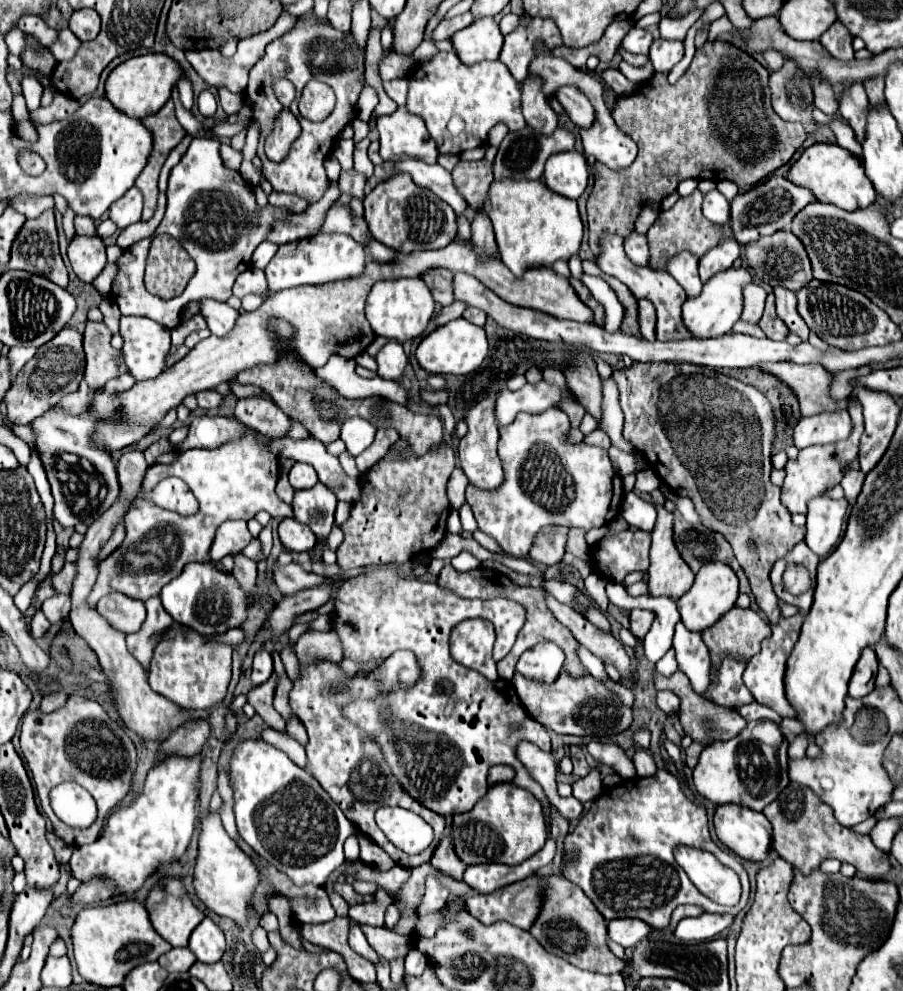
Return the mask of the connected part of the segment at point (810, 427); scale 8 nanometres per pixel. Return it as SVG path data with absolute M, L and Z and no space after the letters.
M845 410L821 412L811 418L801 418L793 430L793 442L797 448L813 444L829 444L845 440L851 432L851 418Z

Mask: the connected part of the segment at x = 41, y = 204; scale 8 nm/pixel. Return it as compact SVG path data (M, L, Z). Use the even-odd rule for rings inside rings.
M19 194L17 198L13 198L13 208L19 210L21 214L25 214L27 218L37 218L43 210L54 207L54 199L52 196L33 196L33 194Z

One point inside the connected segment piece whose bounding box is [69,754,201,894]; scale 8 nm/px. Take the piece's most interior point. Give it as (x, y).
(155, 829)

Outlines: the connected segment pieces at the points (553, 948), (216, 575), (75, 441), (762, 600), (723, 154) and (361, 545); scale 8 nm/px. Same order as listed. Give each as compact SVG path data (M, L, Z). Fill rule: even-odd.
M549 876L549 898L545 898L545 910L533 924L531 934L551 954L565 958L573 966L597 974L623 972L623 960L619 960L607 946L607 922L583 890L563 876Z
M193 562L185 566L181 578L175 578L161 590L163 608L179 624L193 628L199 634L225 634L231 628L239 628L247 620L247 594L241 590L233 574L217 570L211 562Z
M53 408L43 416L35 418L31 424L33 430L33 448L39 452L51 492L55 498L55 518L63 526L75 526L79 522L95 522L119 496L117 472L109 452L97 450L91 446L93 420L83 416L73 416L63 408ZM63 454L75 454L75 466L67 464Z
M633 362L627 372L613 372L613 380L619 388L619 404L625 414L623 438L633 444L633 448L645 458L647 466L661 478L661 482L673 488L677 496L687 496L693 500L697 514L709 530L725 536L739 566L749 578L755 602L767 614L769 622L777 622L781 616L777 606L779 598L771 588L769 572L773 564L785 556L785 552L805 538L805 528L799 528L791 522L791 514L781 502L781 488L773 486L769 480L769 454L775 440L775 422L769 400L755 386L743 384L741 380L715 368L697 364ZM749 538L757 540L757 552L747 550Z
M715 40L713 44L711 44L711 42L705 42L705 46L695 52L695 58L693 58L689 70L685 72L685 76L683 76L675 86L667 84L667 76L655 74L655 80L653 80L651 88L649 88L649 82L647 82L647 84L641 86L639 94L619 98L617 110L613 112L613 120L617 122L619 130L625 132L625 134L637 144L639 154L637 154L635 162L629 166L629 170L623 170L623 172L619 172L619 174L615 174L615 172L611 172L609 168L597 164L599 178L595 180L593 192L589 194L589 200L587 200L587 214L589 214L589 248L591 248L591 252L593 252L595 256L601 254L601 246L599 246L601 234L617 234L617 236L629 234L629 230L633 228L633 222L635 222L635 218L639 216L641 208L643 208L645 204L659 206L659 204L661 204L661 198L665 198L667 194L675 192L675 190L677 190L677 182L681 182L681 180L685 180L685 178L697 178L697 180L705 180L705 178L707 178L707 180L713 180L713 182L731 180L731 182L735 182L735 184L739 186L739 190L749 190L751 186L755 186L757 182L761 182L763 178L767 178L773 170L777 170L777 168L781 168L783 164L787 164L787 162L791 160L791 156L797 152L797 148L801 148L801 144L807 140L809 132L805 130L805 126L803 126L801 122L785 122L785 120L781 120L781 118L773 112L771 102L769 102L769 96L767 96L767 88L765 88L765 82L767 82L767 80L769 80L769 72L767 72L753 56L745 54L743 50L731 46L731 44L723 42L723 40Z
M441 442L441 454L433 454L429 450L423 458L381 458L361 478L363 498L353 504L351 518L341 526L345 540L337 548L337 566L347 572L363 568L363 564L401 565L417 553L435 548L435 544L445 536L449 516L445 486L455 464L453 448L445 442Z

